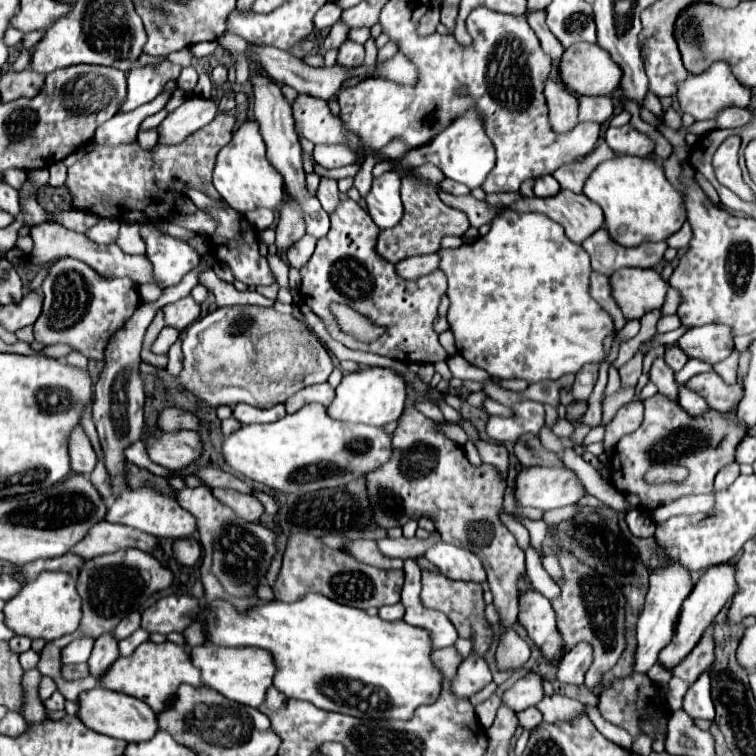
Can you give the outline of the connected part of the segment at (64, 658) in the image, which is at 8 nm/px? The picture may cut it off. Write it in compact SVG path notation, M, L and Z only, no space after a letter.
M81 637L71 641L63 651L61 651L61 663L63 665L77 665L77 663L87 663L91 649L93 649L93 639L91 637Z

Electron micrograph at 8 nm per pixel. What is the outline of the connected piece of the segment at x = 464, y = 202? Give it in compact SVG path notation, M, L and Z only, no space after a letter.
M439 191L439 197L441 197L449 207L455 207L455 209L465 211L473 227L481 227L481 225L485 225L485 223L491 223L493 217L495 217L495 211L491 211L483 201L477 201L477 199L473 199L471 195L453 197L453 195L445 195L443 191Z

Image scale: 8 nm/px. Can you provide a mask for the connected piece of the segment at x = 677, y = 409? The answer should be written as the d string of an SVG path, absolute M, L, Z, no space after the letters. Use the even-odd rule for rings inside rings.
M655 393L653 397L643 401L645 405L645 419L641 427L625 435L617 445L611 459L611 475L609 481L621 493L635 493L641 497L641 505L647 509L657 509L669 501L675 501L683 495L697 495L697 493L713 493L713 479L719 469L735 461L735 447L747 435L745 423L737 417L737 413L719 413L719 411L705 411L705 415L691 417L677 401ZM655 465L683 465L687 467L689 475L685 483L675 485L651 485L645 483L643 475L649 467Z

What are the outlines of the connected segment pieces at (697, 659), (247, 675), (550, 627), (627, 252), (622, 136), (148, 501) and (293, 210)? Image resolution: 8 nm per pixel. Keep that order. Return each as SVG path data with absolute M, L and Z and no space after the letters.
M709 627L701 641L693 647L693 651L673 669L673 675L677 675L679 679L685 679L685 683L693 685L699 675L713 663L713 627Z
M201 645L189 649L193 665L201 669L203 683L221 695L225 695L231 701L237 701L241 705L259 707L265 701L267 689L273 685L273 677L277 673L277 665L269 651L255 649L255 647L213 647L213 645Z
M521 577L519 581L519 623L527 629L527 635L539 645L543 655L549 661L555 661L553 655L561 651L561 635L555 627L555 613L549 603L539 591L527 585L527 579Z
M605 227L583 241L583 249L591 257L593 271L611 277L623 267L655 267L667 249L665 243L641 243L637 247L621 247Z
M631 123L623 127L609 127L605 133L605 141L615 153L627 153L639 157L645 157L655 149L655 141L649 135L637 131Z
M127 487L121 491L109 505L109 511L105 515L109 523L127 525L139 531L145 531L155 537L171 537L171 539L183 539L195 533L195 517L185 511L175 499L169 499L169 495L161 495L161 491L153 491L151 487L139 487L131 489Z
M287 199L281 207L275 233L277 233L275 245L277 245L279 255L283 255L283 257L293 247L293 243L297 243L297 239L301 239L305 235L305 223L301 217L301 211L291 199Z

